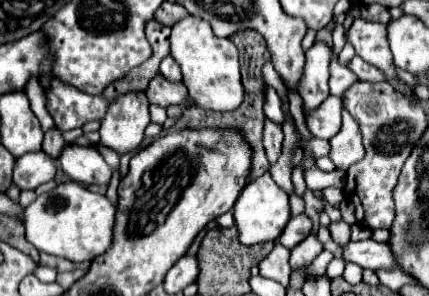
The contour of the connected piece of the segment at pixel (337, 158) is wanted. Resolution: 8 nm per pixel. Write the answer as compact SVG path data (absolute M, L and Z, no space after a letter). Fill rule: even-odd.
M346 109L342 111L342 127L330 139L330 145L332 145L330 159L336 165L336 169L342 169L342 171L346 171L352 163L364 159L364 155L366 155L360 129Z

